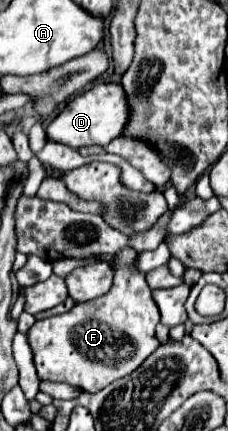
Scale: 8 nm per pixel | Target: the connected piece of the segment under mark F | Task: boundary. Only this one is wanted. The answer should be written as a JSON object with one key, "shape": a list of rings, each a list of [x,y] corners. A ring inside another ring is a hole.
{"shape":[[[123,248],[121,252],[117,252],[117,270],[113,286],[105,296],[77,304],[71,312],[37,320],[29,328],[27,336],[33,348],[33,362],[41,380],[67,382],[85,392],[99,392],[117,378],[123,378],[137,370],[145,362],[145,358],[159,348],[159,340],[155,338],[155,326],[159,324],[159,308],[151,296],[151,290],[147,288],[145,276],[133,266],[135,256],[137,252],[131,248]]]}

